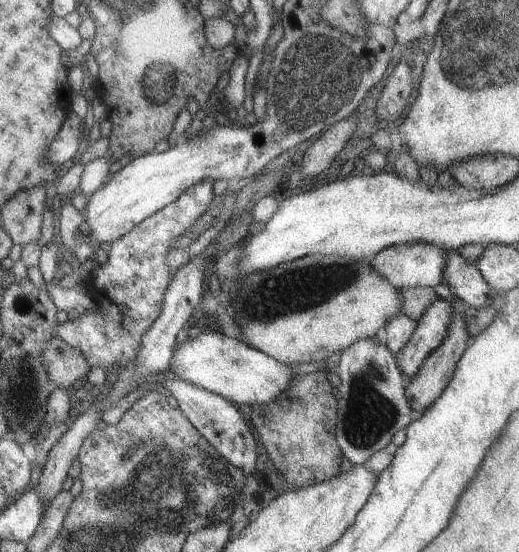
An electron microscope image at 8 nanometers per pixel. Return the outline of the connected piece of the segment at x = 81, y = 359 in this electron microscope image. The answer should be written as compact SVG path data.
M59 337L47 343L41 355L41 363L45 363L45 369L57 387L70 388L91 371L87 357Z

